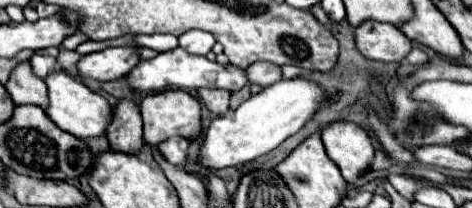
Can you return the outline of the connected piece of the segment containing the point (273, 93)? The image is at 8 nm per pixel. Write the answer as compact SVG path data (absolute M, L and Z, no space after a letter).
M301 77L281 79L265 87L261 93L243 101L235 111L211 121L199 151L199 165L205 169L237 167L273 151L315 115L323 97L325 91L319 85Z

